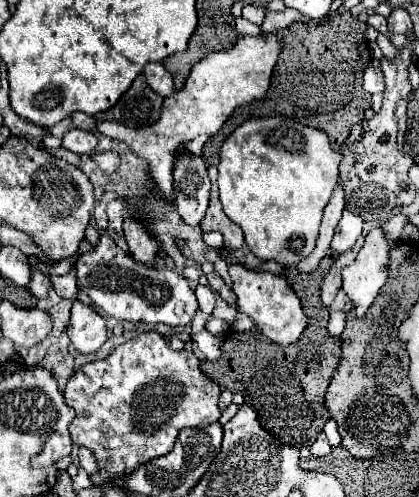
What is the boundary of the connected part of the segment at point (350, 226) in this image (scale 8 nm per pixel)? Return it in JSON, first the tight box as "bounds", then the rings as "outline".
{"bounds":[330,209,362,253],"outline":[[[344,209],[342,219],[338,221],[338,225],[334,229],[330,249],[334,253],[344,253],[344,251],[352,249],[356,239],[360,237],[360,233],[362,233],[362,219],[358,215],[354,215],[350,209]]]}

